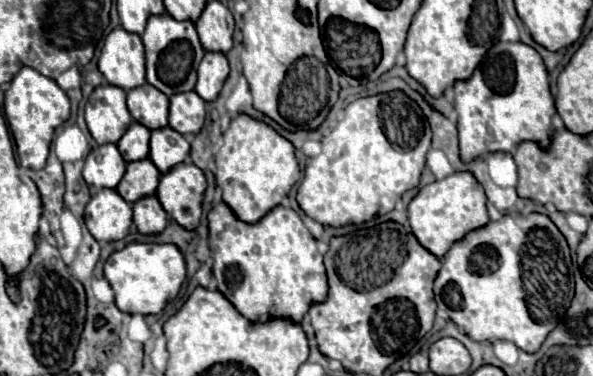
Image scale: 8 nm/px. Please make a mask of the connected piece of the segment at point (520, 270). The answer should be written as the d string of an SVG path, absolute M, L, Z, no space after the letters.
M508 214L452 244L434 280L434 294L438 308L472 340L508 340L524 352L538 352L574 298L570 266L568 244L546 214Z

